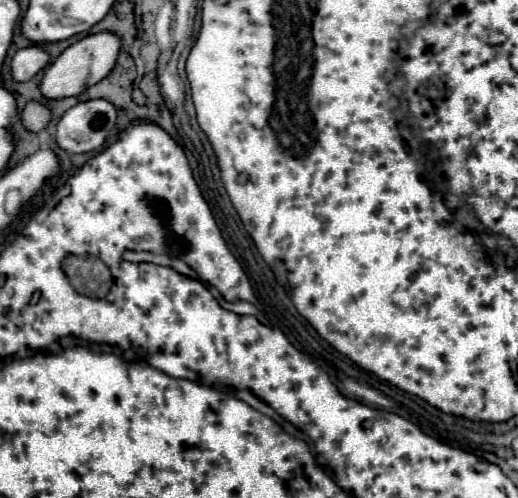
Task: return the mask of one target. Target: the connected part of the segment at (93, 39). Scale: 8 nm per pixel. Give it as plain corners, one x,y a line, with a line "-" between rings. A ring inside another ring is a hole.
99,32
99,34
89,34
81,38
79,42
71,44
65,52
59,54
59,58
45,70
43,82
41,82
41,92
45,98
67,98
67,96
77,96
85,88
101,82
115,66
117,56
121,50
121,38
115,32

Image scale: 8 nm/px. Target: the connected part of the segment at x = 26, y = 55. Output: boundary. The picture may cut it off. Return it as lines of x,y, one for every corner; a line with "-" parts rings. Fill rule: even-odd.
39,44
17,50
17,54
13,56
13,62
11,62
13,78
17,82
31,80
39,70
43,70
49,64
49,60
51,60
51,56

